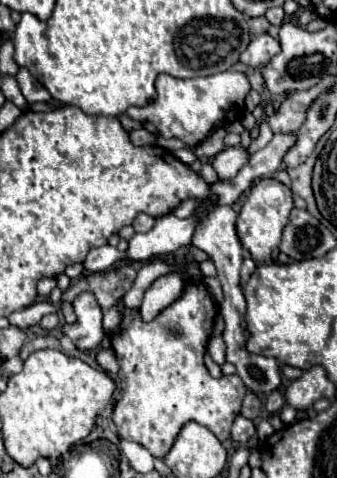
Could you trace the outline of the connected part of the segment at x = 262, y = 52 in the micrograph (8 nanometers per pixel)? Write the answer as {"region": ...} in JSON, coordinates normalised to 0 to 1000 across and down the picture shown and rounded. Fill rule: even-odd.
{"region":[[[780,69],[780,73],[757,77],[739,90],[739,98],[715,111],[715,132],[780,144],[780,136],[792,136],[792,128],[804,128],[804,119],[816,119],[828,111],[828,103],[834,103],[828,86],[810,82],[798,69]]]}

